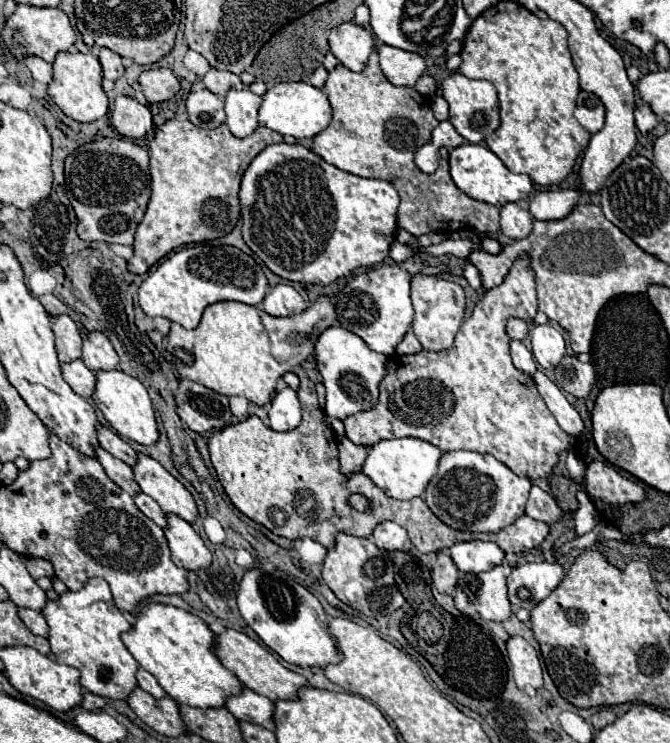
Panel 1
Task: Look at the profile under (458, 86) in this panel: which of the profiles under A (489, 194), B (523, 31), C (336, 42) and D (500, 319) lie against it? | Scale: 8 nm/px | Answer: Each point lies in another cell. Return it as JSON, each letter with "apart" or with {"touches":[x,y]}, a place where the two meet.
{"A":{"touches":[474,142]},"B":{"touches":[496,95]},"C":"apart","D":"apart"}

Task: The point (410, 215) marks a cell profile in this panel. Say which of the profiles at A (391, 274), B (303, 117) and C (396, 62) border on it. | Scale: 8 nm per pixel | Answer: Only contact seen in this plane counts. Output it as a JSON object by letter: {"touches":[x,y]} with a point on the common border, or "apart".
{"A":"apart","B":{"touches":[331,114]},"C":{"touches":[385,75]}}

